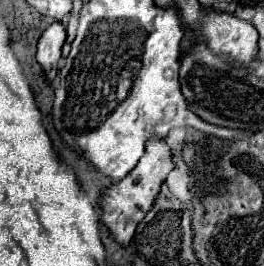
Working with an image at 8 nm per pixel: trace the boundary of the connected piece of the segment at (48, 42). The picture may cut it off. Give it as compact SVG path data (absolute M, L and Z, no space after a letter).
M52 21L52 25L42 33L38 41L38 53L36 59L44 67L46 77L52 79L58 69L58 59L62 57L62 45L66 41L66 29L62 23Z

